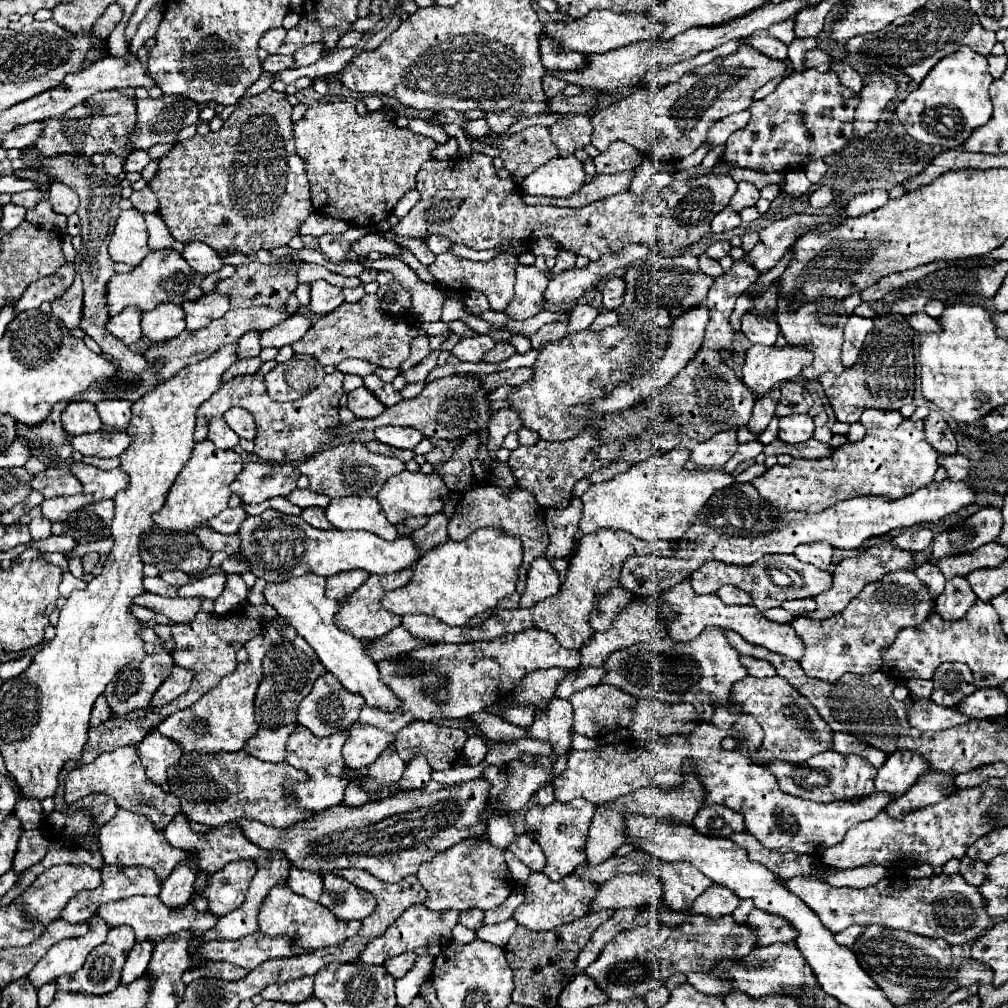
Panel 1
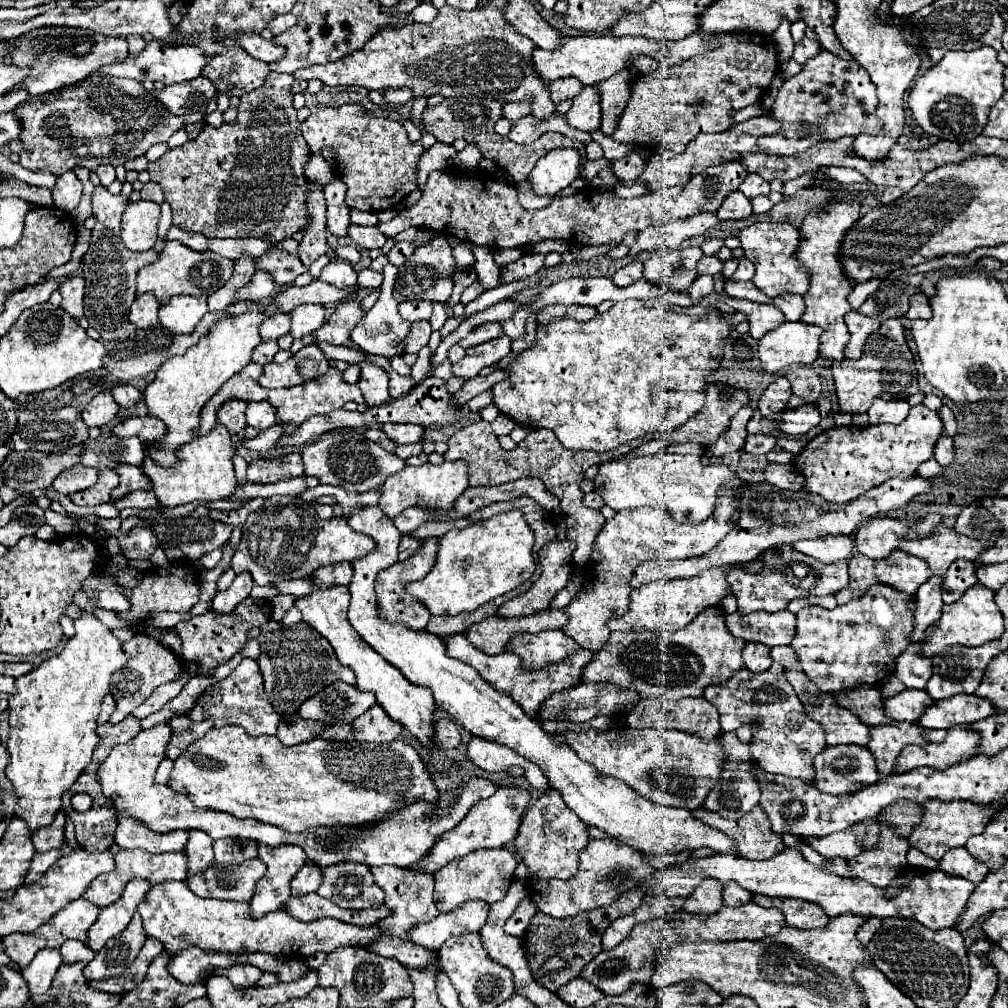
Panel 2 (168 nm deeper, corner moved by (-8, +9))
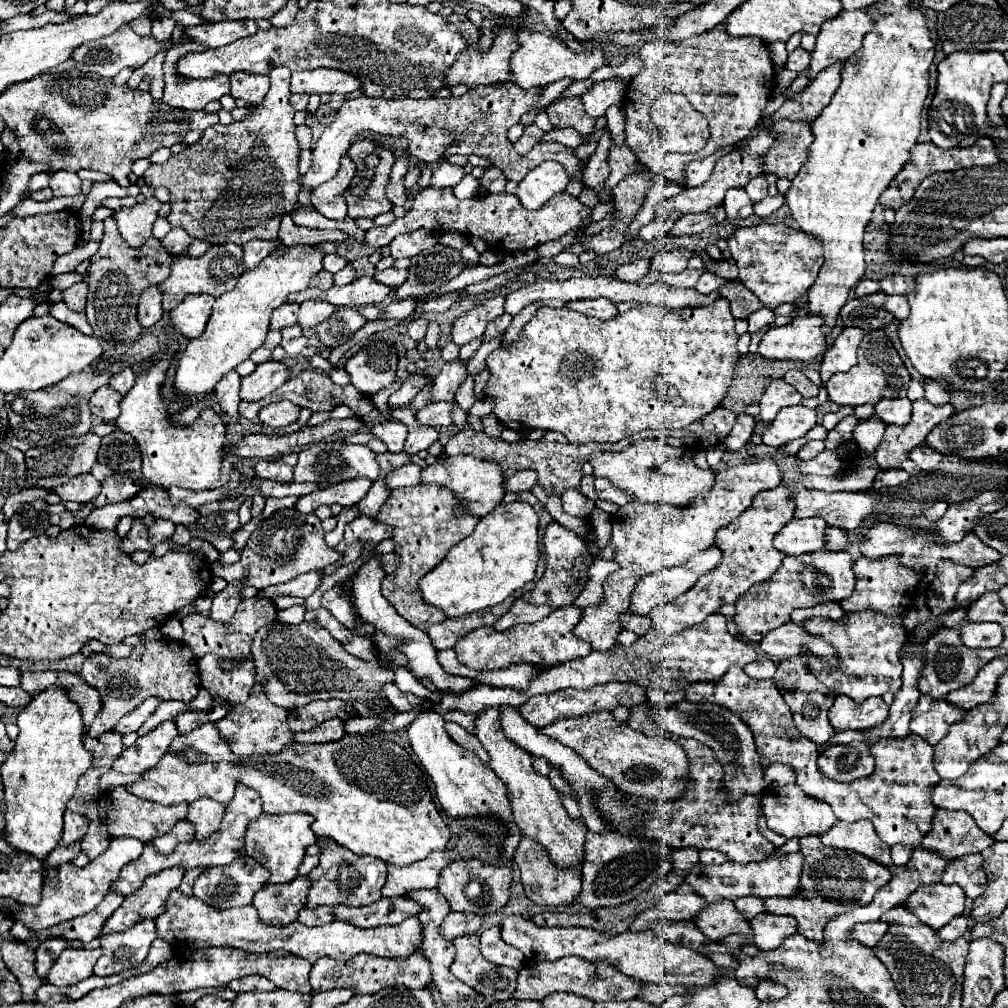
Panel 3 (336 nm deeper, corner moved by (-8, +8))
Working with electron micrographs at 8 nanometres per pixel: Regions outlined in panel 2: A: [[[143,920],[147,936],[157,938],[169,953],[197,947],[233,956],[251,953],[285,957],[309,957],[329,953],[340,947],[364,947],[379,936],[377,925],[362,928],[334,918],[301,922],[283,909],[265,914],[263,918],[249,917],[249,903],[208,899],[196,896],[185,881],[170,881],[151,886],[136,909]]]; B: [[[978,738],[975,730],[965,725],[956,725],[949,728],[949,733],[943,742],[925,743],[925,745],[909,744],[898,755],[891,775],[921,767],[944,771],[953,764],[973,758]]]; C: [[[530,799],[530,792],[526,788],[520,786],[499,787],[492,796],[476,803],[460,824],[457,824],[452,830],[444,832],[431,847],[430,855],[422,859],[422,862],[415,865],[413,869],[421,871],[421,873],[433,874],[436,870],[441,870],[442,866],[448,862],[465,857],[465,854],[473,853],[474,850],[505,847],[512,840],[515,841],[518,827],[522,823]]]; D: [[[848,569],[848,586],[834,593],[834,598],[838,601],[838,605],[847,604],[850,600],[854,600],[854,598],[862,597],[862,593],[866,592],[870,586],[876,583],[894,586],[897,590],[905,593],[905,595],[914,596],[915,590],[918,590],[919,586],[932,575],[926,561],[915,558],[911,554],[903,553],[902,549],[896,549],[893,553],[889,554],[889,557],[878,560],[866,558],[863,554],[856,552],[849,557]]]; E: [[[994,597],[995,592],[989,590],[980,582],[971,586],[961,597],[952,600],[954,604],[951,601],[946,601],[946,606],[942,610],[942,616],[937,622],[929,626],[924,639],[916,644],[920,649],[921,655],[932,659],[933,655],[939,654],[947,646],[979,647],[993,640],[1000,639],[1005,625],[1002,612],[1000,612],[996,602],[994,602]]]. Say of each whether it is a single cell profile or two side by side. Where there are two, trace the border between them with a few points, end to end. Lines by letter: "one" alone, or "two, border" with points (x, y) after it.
A: one
B: one
C: one
D: one
E: one

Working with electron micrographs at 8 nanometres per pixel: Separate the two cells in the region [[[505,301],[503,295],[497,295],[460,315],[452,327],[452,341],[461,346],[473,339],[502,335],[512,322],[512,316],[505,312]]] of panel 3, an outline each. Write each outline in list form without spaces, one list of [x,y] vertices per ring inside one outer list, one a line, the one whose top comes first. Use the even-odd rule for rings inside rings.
[[[497,295],[460,315],[452,327],[452,341],[461,346],[473,339],[483,338],[490,321],[505,312],[505,301],[503,295]]]
[[[504,312],[502,315],[499,315],[497,319],[490,321],[485,330],[485,338],[490,339],[496,336],[502,335],[510,323],[512,322],[512,316]]]

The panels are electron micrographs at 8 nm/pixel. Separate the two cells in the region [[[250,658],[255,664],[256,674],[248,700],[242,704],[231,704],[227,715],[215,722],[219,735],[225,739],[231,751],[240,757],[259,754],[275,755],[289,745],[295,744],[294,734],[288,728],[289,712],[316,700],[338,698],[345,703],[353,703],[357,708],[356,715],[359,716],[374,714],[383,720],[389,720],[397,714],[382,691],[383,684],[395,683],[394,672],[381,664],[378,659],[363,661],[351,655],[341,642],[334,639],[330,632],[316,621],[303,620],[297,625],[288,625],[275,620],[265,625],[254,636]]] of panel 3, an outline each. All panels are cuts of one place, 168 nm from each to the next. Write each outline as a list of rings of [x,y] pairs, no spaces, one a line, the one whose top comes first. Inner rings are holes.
[[[275,620],[265,625],[254,636],[250,658],[256,667],[254,683],[261,685],[271,703],[288,712],[316,700],[338,698],[353,703],[359,716],[374,714],[389,720],[397,714],[382,691],[383,684],[395,683],[394,672],[378,659],[363,661],[351,655],[316,621],[288,625]]]
[[[254,683],[248,700],[242,704],[231,704],[231,709],[227,715],[215,722],[215,725],[219,735],[225,739],[231,751],[238,756],[275,755],[289,745],[295,744],[294,734],[288,728],[288,716],[288,710],[271,703],[261,685]]]

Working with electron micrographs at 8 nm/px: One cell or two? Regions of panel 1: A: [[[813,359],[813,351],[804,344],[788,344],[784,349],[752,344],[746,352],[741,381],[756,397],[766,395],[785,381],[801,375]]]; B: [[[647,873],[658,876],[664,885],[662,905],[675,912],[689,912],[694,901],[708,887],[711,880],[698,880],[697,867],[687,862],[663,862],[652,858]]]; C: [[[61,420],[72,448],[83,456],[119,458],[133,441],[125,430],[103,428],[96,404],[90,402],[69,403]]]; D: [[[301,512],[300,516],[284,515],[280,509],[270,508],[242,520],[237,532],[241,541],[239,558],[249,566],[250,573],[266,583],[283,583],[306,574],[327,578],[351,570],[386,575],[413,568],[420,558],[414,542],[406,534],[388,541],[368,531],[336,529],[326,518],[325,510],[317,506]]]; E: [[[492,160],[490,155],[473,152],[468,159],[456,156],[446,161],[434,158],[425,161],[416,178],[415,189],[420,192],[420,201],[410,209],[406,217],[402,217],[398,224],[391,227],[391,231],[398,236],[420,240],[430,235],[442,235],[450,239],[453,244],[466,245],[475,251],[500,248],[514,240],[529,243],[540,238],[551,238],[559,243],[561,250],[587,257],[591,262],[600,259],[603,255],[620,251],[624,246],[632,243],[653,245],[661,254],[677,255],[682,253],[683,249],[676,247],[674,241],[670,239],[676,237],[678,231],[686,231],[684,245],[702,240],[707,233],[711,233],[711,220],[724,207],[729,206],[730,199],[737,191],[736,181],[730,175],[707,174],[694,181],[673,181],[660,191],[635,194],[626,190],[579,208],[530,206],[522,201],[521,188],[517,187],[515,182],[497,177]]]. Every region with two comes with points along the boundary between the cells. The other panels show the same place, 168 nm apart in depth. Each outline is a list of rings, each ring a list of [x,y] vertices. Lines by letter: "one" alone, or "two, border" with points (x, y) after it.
A: one
B: one
C: two, border (102, 428), (93, 432), (69, 436)
D: two, border (299, 516), (315, 528), (334, 528)
E: one

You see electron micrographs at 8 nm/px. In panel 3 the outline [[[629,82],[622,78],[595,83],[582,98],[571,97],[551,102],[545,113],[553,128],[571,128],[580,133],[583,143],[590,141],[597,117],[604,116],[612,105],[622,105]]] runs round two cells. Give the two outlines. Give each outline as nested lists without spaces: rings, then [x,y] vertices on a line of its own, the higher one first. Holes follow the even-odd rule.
[[[622,78],[608,79],[595,83],[581,98],[583,108],[590,118],[604,116],[612,105],[622,105],[626,98],[629,82]]]
[[[579,97],[555,100],[545,108],[545,113],[553,128],[574,129],[582,136],[583,143],[588,143],[595,131],[596,121],[586,114]]]

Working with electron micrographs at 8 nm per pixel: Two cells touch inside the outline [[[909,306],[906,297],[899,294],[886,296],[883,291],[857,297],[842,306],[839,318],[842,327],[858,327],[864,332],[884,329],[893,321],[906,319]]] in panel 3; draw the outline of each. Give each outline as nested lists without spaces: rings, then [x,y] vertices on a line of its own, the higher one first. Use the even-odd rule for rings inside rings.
[[[883,291],[857,297],[842,306],[839,318],[842,321],[842,327],[858,327],[864,332],[884,329],[886,325],[893,323],[894,315],[888,313],[883,308],[886,294]]]
[[[893,294],[886,296],[883,308],[891,315],[894,315],[896,320],[906,319],[909,315],[907,299],[903,295]]]

